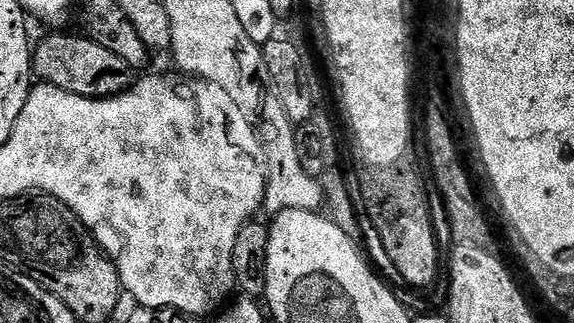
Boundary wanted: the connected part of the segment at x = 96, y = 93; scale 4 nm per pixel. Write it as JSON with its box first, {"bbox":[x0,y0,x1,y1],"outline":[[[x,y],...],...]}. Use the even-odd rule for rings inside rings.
{"bbox":[33,33,133,99],"outline":[[[55,33],[52,37],[45,38],[40,45],[38,42],[34,46],[33,73],[42,84],[52,85],[78,97],[92,99],[119,97],[133,84],[132,67],[113,50],[107,50],[98,40],[66,37],[63,33]]]}

